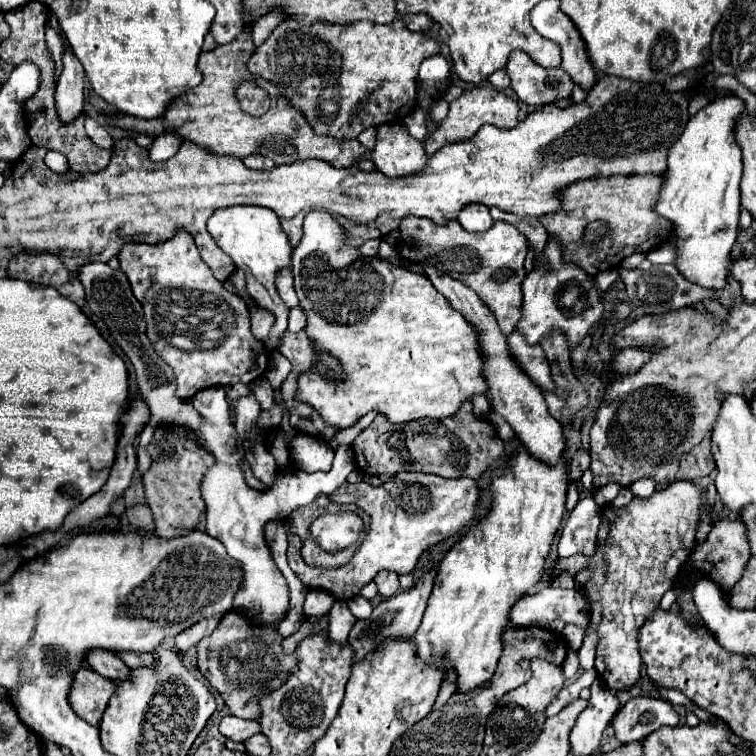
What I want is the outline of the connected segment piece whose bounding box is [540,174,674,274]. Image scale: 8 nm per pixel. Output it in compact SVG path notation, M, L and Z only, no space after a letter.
M614 175L608 178L580 180L568 186L562 192L562 210L566 214L546 214L542 224L552 236L560 236L564 248L570 248L574 256L574 246L582 244L584 228L594 220L604 220L610 224L610 234L596 244L596 274L606 268L618 268L620 260L634 252L648 252L650 248L666 242L672 236L672 222L656 214L654 206L658 202L660 186L664 184L662 176L647 175Z

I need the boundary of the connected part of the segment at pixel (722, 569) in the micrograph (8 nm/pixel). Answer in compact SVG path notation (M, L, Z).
M724 518L722 522L716 522L706 538L704 544L696 544L690 558L688 558L688 566L692 570L700 570L704 576L712 578L714 582L720 584L720 588L724 592L730 592L730 588L742 578L746 564L750 560L752 552L750 552L750 540L746 534L746 526L742 520L730 520Z

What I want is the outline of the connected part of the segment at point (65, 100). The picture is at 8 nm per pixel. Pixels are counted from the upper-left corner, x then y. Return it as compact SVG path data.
M64 44L64 54L62 54L62 74L56 84L56 108L62 118L62 122L72 122L80 112L84 104L84 66L80 60L66 48Z

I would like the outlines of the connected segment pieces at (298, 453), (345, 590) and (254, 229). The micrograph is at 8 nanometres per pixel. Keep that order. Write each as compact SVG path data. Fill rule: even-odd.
M298 434L290 442L290 454L292 454L292 462L304 472L330 470L334 458L334 450L324 440L304 434Z
M400 472L379 487L364 482L344 484L330 498L338 504L360 504L366 514L372 516L366 540L358 546L354 558L338 568L308 566L300 554L302 542L298 542L298 536L288 536L288 564L308 588L322 588L334 594L338 600L348 600L382 570L412 574L426 550L448 540L450 536L456 536L462 528L468 528L476 520L480 496L482 490L474 478L460 476L448 480L424 472Z
M232 206L232 208L220 208L216 210L210 220L208 220L208 232L216 240L216 244L234 260L238 268L244 270L246 274L246 288L250 296L258 302L258 306L274 312L276 324L264 340L268 350L274 352L276 342L280 340L280 334L288 326L288 308L284 300L278 296L276 290L276 276L284 268L292 268L292 244L288 240L288 234L284 234L280 226L280 218L268 210L268 208L258 208L258 206Z

